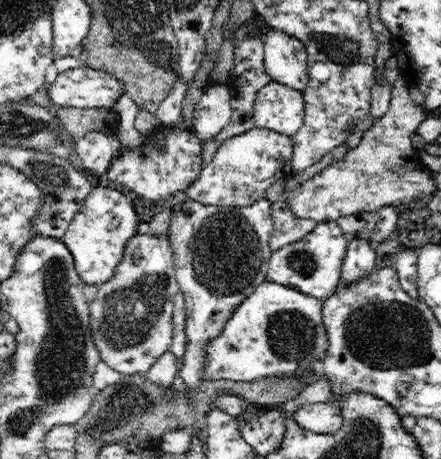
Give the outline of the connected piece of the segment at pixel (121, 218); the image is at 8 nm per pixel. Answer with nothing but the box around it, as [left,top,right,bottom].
[60,186,139,287]

